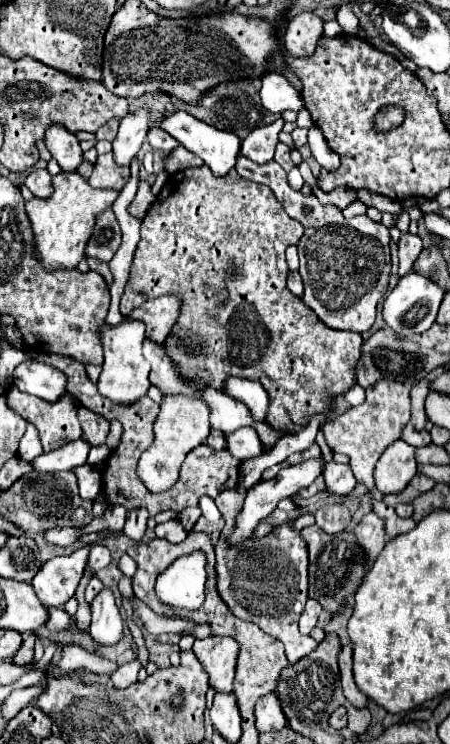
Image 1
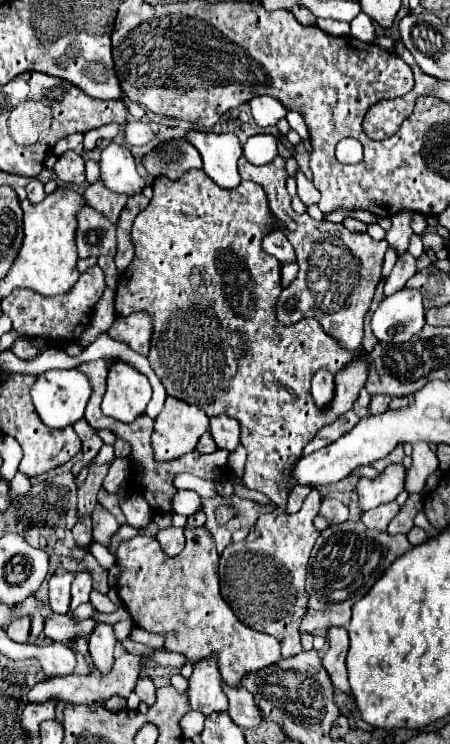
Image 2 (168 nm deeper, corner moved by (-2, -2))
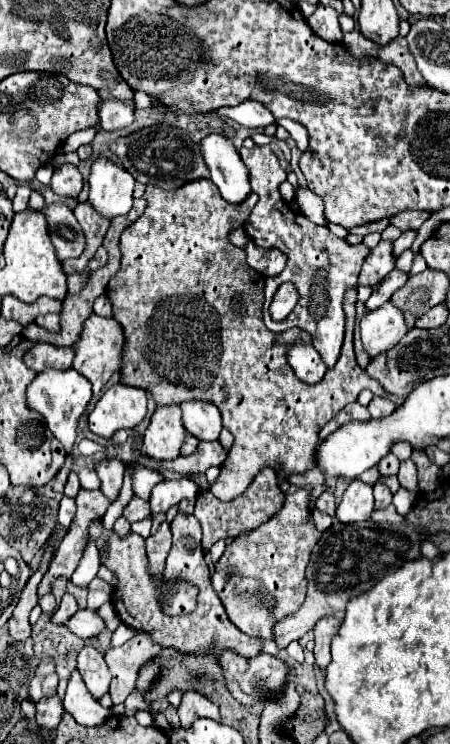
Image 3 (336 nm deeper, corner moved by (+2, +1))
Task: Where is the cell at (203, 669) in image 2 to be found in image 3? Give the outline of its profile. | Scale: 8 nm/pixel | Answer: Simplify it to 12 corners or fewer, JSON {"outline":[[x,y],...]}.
{"outline":[[183,694],[181,728],[197,718],[219,720],[219,708],[203,694]]}

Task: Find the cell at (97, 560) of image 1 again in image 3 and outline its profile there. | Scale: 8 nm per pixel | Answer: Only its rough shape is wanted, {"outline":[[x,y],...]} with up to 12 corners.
{"outline":[[65,594],[51,616],[55,626],[63,626],[79,608],[71,594]]}

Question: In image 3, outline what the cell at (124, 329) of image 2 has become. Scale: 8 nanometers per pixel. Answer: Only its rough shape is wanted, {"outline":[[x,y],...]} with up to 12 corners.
{"outline":[[91,314],[83,322],[73,368],[93,394],[119,370],[123,330]]}

